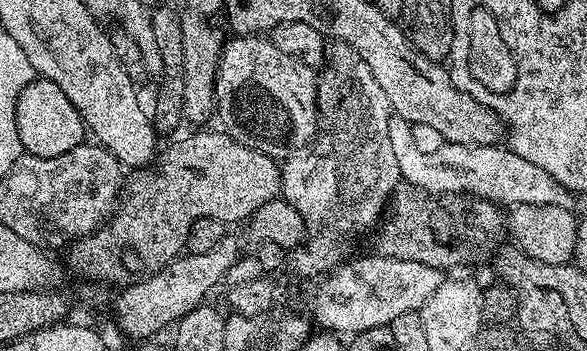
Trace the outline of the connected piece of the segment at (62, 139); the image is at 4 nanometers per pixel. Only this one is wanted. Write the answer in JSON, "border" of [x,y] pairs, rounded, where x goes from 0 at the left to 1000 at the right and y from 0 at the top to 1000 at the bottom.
{"border":[[[70,219],[56,225],[27,288],[27,368],[34,379],[39,433],[61,447],[102,447],[102,436],[135,419],[150,385],[136,322],[123,288],[109,276],[109,254]]]}

